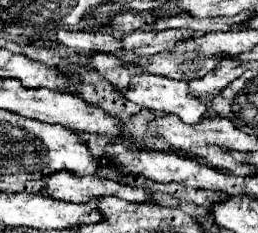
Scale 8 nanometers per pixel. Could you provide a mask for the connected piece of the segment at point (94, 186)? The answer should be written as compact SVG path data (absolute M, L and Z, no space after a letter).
M68 170L46 176L46 194L56 200L66 202L88 202L98 196L116 196L128 202L148 202L152 200L142 188L132 188L114 180L90 176L76 176Z

